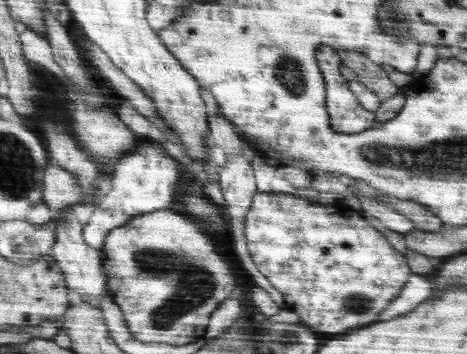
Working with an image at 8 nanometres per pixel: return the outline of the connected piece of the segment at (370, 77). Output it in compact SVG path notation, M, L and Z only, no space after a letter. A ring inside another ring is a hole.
M336 49L336 52L340 54L342 63L357 74L356 80L376 93L381 101L392 98L399 92L398 86L392 83L382 66L373 63L363 52L343 49Z

